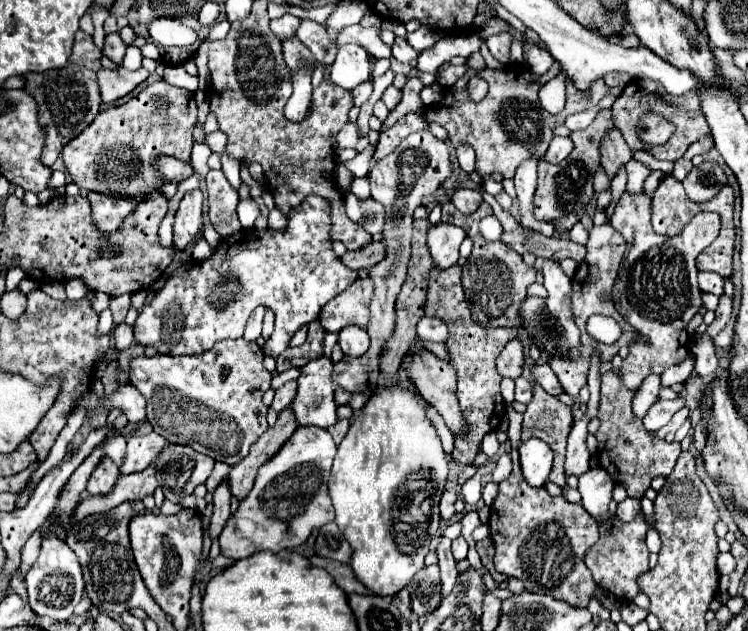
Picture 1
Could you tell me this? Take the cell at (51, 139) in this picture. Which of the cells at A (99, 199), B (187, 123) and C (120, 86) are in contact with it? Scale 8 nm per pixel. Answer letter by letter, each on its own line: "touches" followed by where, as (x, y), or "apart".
A: apart
B: touches (80, 132)
C: touches (98, 84)

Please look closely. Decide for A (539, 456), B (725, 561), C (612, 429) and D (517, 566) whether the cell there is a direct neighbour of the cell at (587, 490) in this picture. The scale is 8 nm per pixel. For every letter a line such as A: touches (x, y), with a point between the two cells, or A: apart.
A: apart
B: apart
C: touches (608, 473)
D: touches (587, 511)

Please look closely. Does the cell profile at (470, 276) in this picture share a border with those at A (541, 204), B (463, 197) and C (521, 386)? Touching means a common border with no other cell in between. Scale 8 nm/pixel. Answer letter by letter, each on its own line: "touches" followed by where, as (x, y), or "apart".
A: apart
B: touches (465, 213)
C: apart

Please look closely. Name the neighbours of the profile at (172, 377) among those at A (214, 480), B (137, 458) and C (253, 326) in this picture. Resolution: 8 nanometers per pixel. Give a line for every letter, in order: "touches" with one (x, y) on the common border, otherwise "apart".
A: touches (223, 462)
B: touches (161, 435)
C: touches (248, 339)

